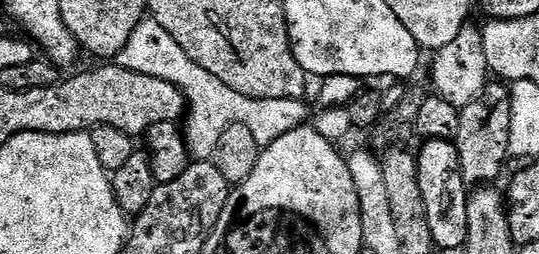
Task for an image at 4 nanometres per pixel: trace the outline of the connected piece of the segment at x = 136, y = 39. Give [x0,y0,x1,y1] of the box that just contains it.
[116,18,307,160]

